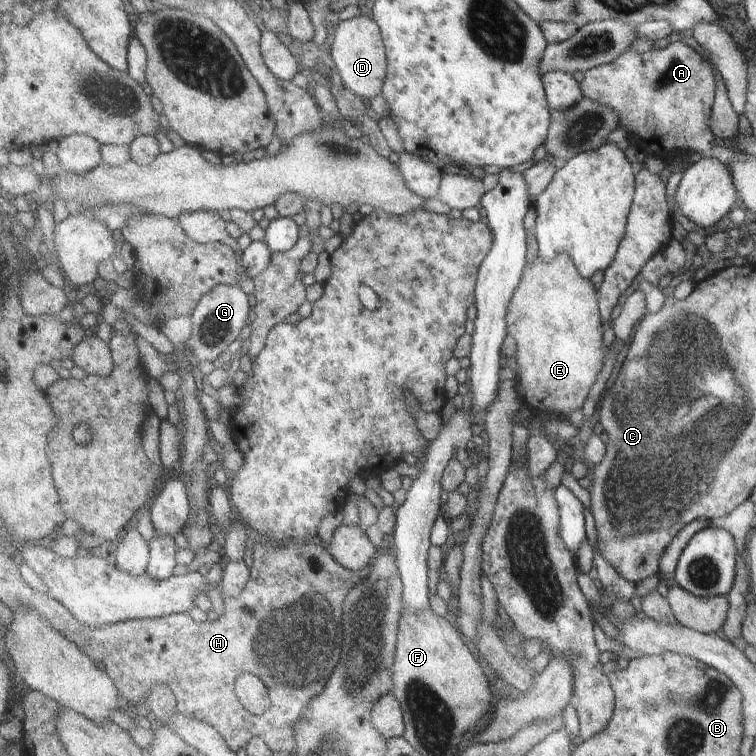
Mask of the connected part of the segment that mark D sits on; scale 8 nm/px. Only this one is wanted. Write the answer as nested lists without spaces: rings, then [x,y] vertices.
[[[359,15],[337,23],[332,35],[331,58],[338,70],[343,85],[360,98],[373,100],[384,96],[384,86],[388,77],[388,56],[386,43],[378,22],[365,15]]]

